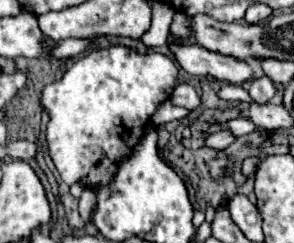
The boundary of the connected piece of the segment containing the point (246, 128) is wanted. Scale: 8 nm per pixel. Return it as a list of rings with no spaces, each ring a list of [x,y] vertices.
[[[238,118],[238,120],[230,120],[224,126],[210,126],[210,132],[218,132],[218,130],[232,130],[236,136],[244,136],[244,134],[252,134],[252,132],[264,132],[264,128],[256,126],[252,120],[246,118]]]

